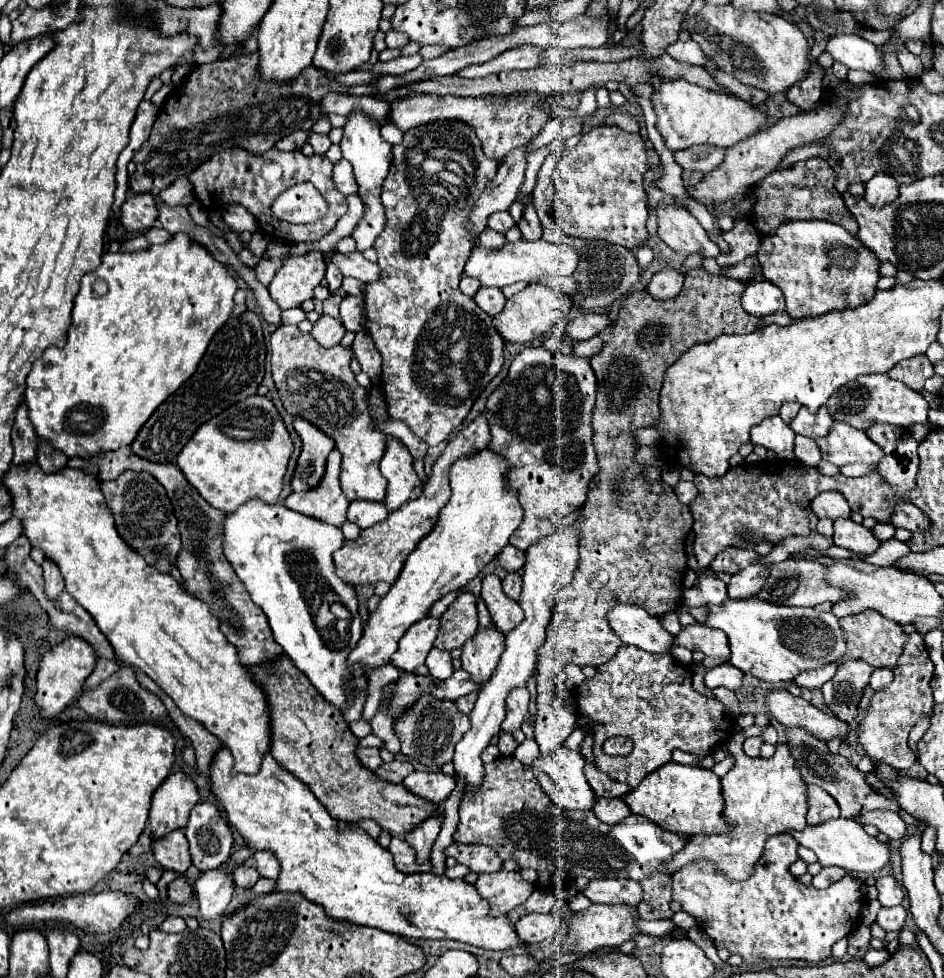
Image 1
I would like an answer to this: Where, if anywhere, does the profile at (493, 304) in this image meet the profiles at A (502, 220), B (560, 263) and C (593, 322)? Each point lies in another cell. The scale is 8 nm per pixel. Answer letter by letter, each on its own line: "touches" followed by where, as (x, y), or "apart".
A: apart
B: touches (492, 286)
C: apart

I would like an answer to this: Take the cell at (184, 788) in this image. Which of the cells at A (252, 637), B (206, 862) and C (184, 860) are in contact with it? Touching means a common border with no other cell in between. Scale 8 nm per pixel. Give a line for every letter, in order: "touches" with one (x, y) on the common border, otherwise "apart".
A: apart
B: touches (190, 812)
C: touches (167, 833)

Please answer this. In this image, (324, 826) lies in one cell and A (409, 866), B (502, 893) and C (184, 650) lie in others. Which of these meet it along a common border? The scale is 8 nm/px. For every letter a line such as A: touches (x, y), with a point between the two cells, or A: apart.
A: touches (397, 868)
B: touches (488, 904)
C: touches (236, 767)

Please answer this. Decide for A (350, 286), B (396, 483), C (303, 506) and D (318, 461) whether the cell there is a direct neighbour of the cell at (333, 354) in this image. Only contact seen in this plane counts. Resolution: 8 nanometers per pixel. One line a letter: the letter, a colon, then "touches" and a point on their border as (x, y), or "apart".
A: apart
B: touches (380, 469)
C: touches (339, 474)
D: touches (318, 428)

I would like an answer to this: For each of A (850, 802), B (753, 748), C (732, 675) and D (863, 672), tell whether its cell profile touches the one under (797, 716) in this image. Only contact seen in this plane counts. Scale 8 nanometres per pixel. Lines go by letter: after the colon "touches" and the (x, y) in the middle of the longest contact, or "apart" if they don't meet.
A: touches (808, 731)
B: apart
C: apart
D: touches (836, 717)

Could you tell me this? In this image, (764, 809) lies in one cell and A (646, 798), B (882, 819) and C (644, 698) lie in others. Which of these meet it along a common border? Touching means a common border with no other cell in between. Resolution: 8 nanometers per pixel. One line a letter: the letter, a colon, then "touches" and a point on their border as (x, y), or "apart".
A: touches (722, 816)
B: apart
C: touches (729, 737)

